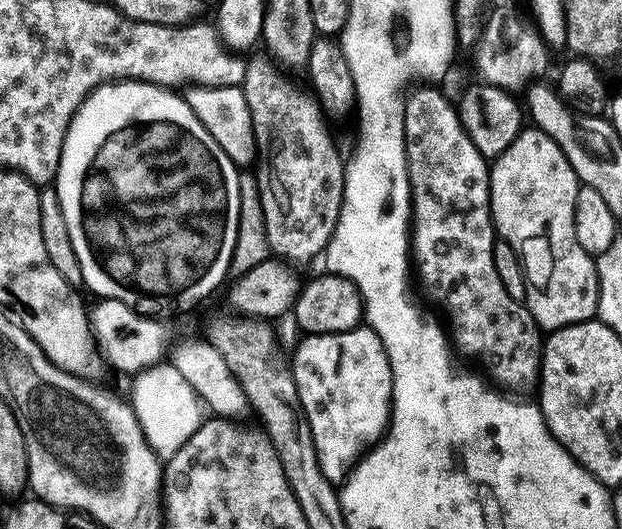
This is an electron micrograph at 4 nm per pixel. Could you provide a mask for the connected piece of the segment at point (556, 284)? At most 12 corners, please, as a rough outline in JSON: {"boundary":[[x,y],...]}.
{"boundary":[[543,130],[490,163],[491,220],[517,248],[540,331],[596,317],[581,183]]}

